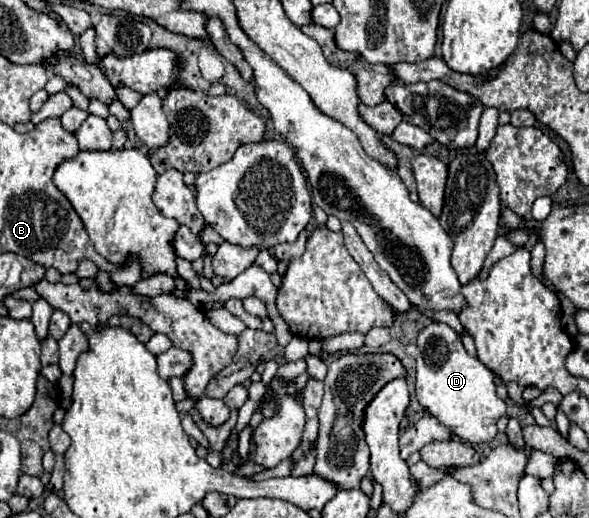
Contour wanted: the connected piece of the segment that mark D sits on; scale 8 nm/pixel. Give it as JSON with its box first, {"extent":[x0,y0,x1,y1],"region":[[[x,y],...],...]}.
{"extent":[416,323,506,443],"region":[[[430,323],[418,335],[420,357],[416,367],[416,397],[428,413],[436,415],[452,433],[468,443],[486,443],[496,437],[496,421],[506,413],[506,403],[496,395],[494,373],[468,355],[460,335],[446,323]]]}

